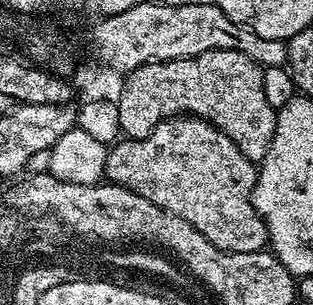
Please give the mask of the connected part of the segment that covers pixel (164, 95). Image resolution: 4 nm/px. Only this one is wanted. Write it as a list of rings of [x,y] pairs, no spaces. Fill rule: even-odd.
[[[211,50],[193,58],[179,58],[169,62],[147,62],[123,79],[124,87],[121,88],[117,101],[120,133],[130,138],[144,138],[167,118],[195,116],[206,120],[214,128],[230,136],[230,140],[238,144],[242,156],[259,164],[264,161],[266,152],[270,152],[278,113],[266,100],[266,92],[262,88],[263,75],[262,67],[253,58],[233,50]]]

